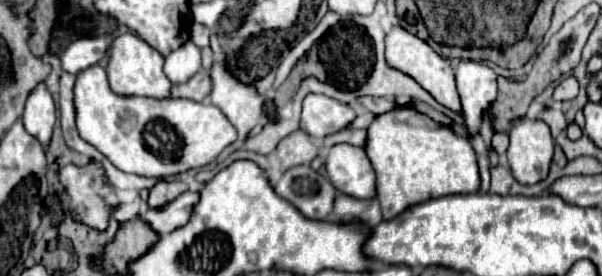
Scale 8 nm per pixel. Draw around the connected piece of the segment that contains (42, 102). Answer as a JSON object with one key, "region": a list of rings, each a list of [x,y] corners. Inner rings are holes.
{"region":[[[38,83],[30,91],[30,95],[26,99],[22,121],[24,121],[26,131],[30,135],[34,135],[46,147],[52,137],[54,123],[56,123],[56,107],[54,107],[54,99],[44,83]]]}

